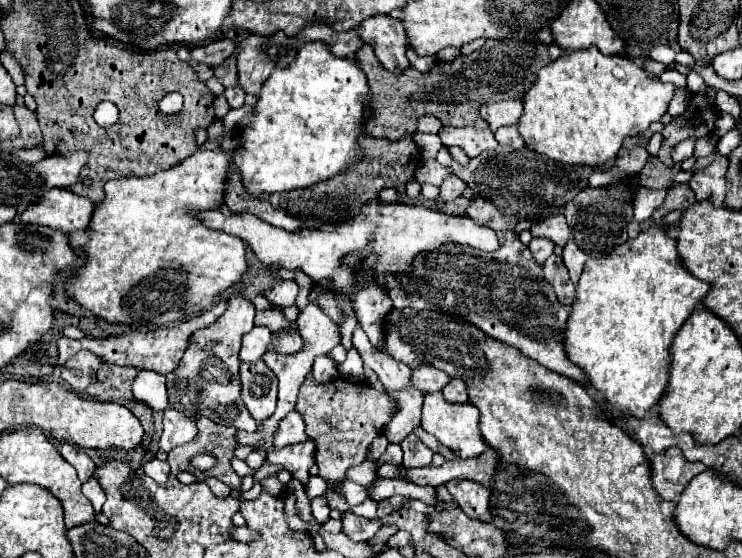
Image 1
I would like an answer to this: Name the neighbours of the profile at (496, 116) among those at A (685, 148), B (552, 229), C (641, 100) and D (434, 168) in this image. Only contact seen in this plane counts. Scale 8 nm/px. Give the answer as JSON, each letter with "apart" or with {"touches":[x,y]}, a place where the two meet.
{"A":"apart","B":"apart","C":{"touches":[521,113]},"D":"apart"}

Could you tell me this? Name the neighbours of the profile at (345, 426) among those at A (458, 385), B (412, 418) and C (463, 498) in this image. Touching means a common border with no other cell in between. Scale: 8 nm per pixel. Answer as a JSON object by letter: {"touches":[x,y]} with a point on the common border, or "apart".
{"A":"apart","B":{"touches":[392,412]},"C":"apart"}

